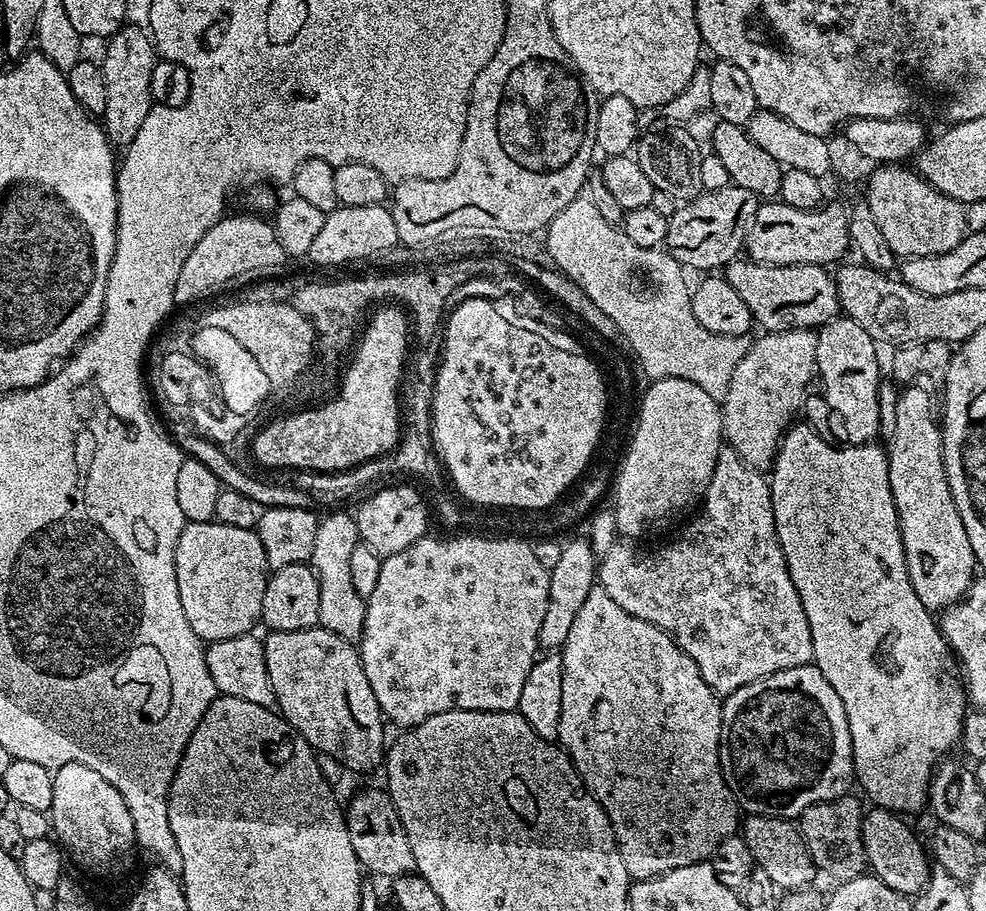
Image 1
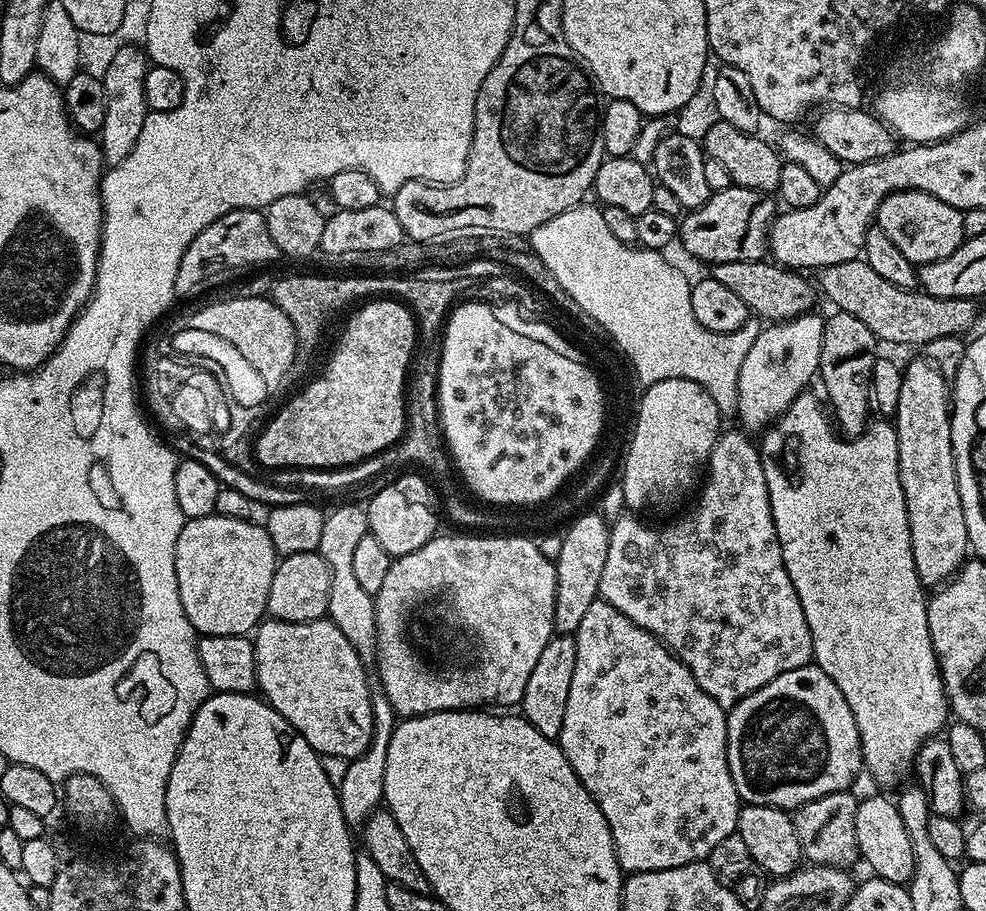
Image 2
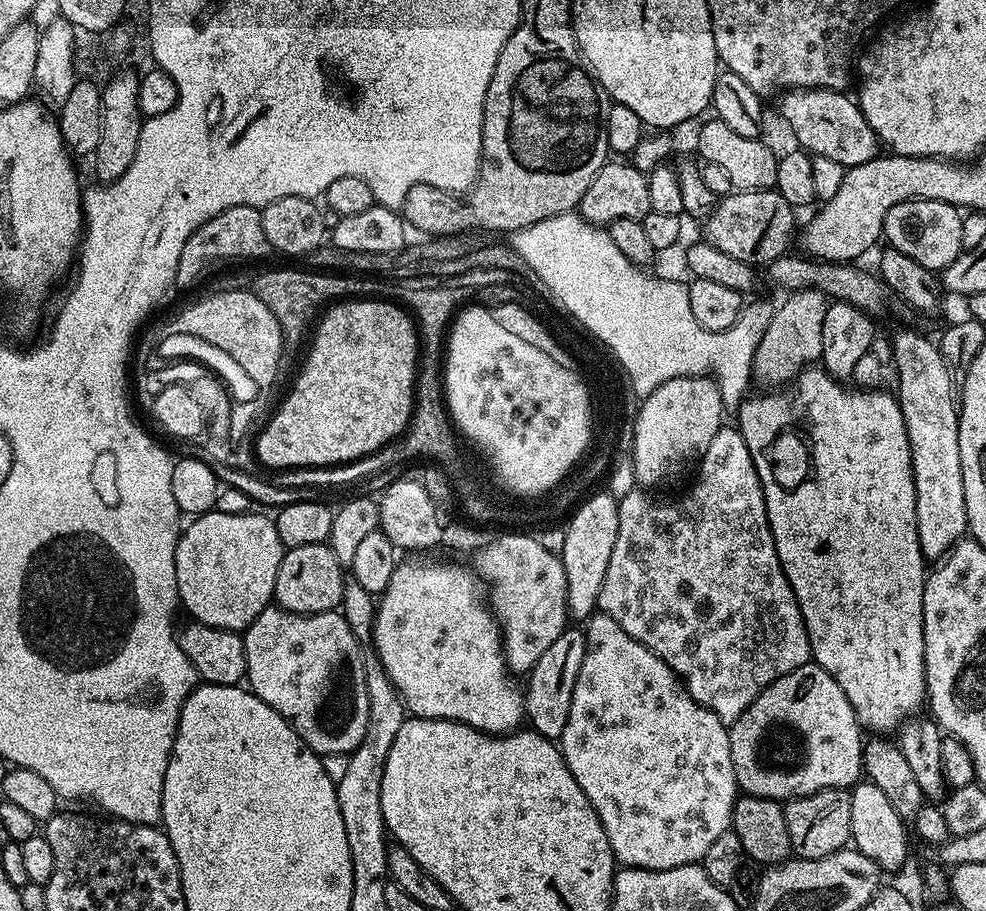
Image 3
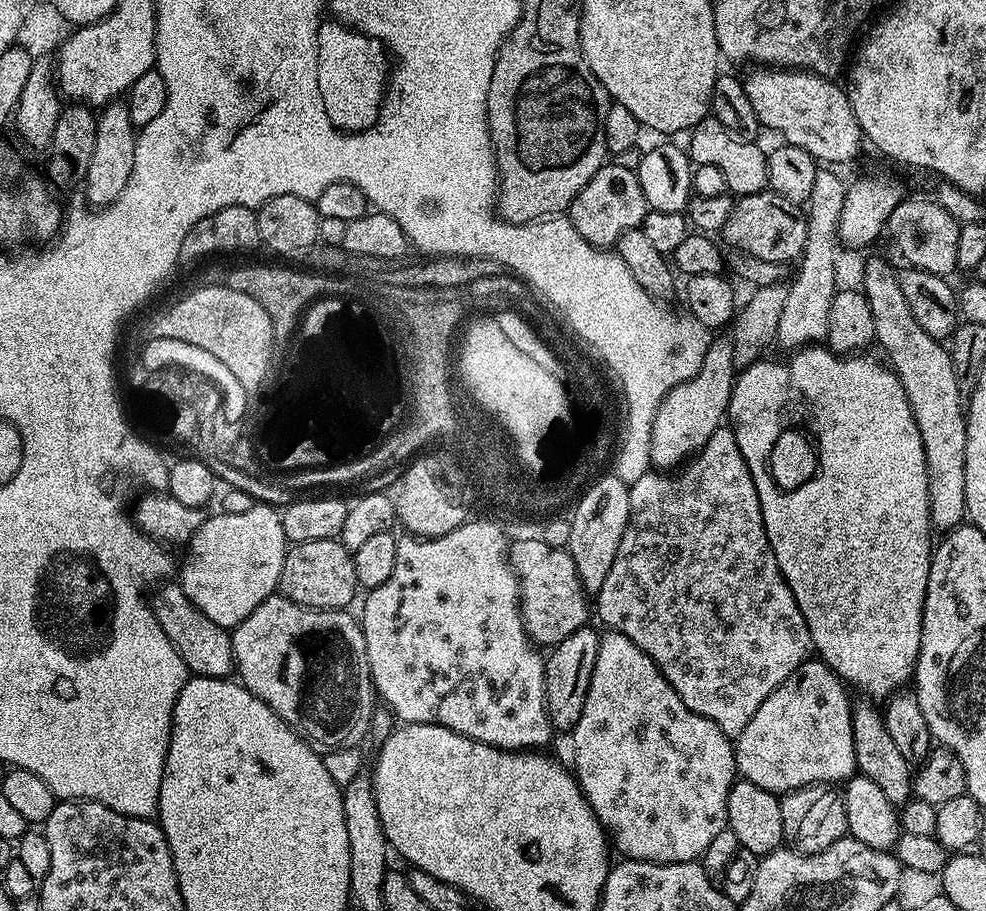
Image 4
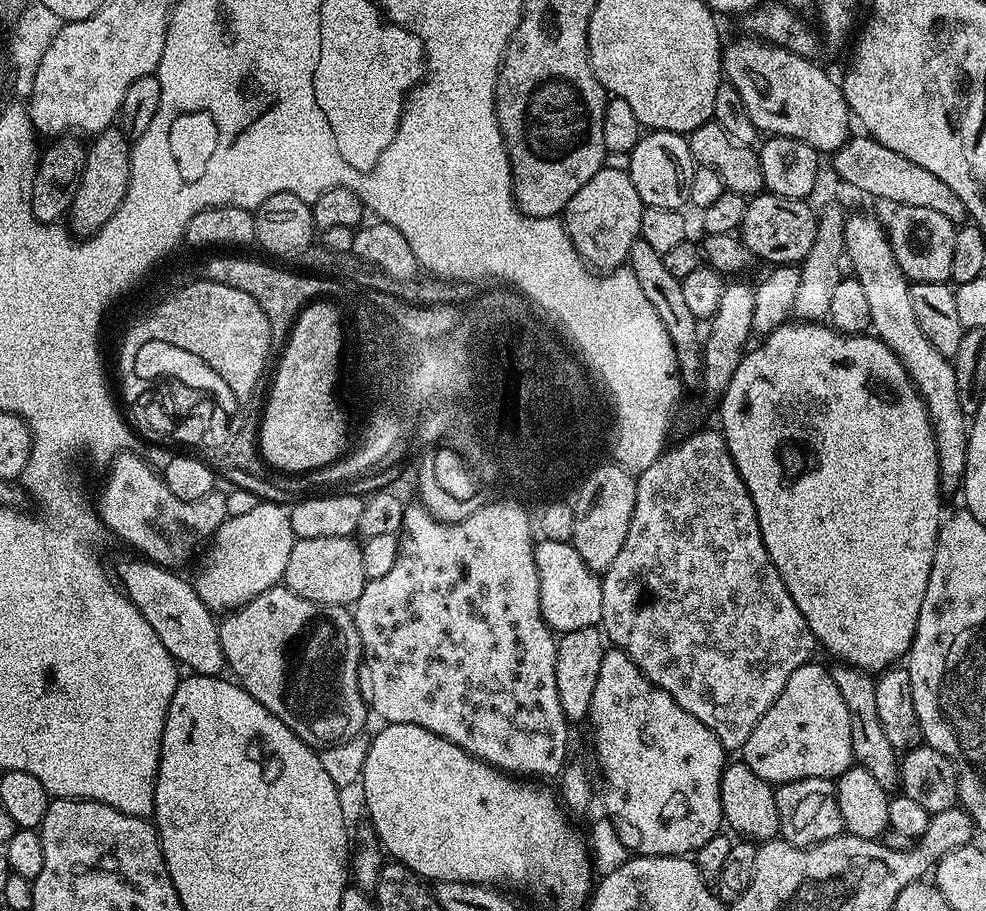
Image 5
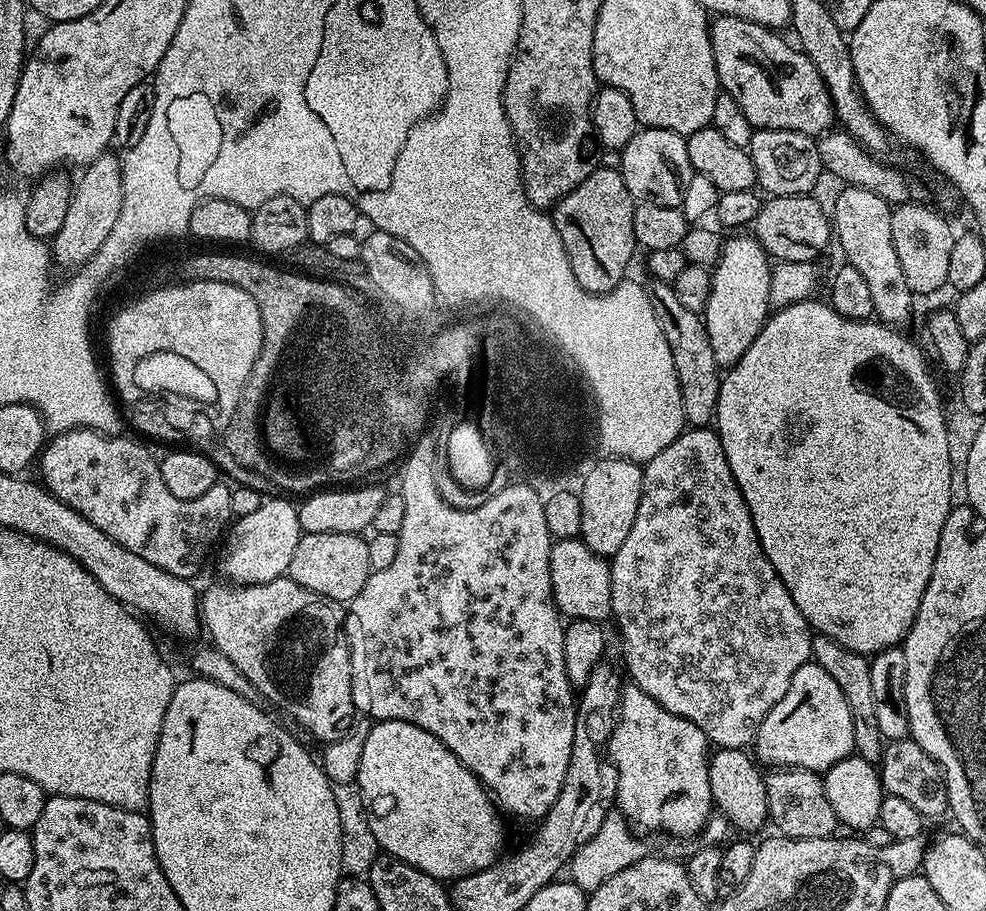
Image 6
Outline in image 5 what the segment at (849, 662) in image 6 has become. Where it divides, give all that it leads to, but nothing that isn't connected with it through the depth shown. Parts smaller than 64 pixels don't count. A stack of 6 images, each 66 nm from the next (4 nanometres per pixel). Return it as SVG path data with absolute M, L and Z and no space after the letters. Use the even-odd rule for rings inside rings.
M843 662L833 665L830 671L834 678L834 686L838 686L838 694L842 694L842 702L846 702L846 710L850 714L850 746L853 761L859 767L870 770L870 775L878 781L878 786L889 790L899 789L901 757L897 748L890 746L882 730L882 722L878 719L878 698L873 673L864 672L861 668L854 668Z

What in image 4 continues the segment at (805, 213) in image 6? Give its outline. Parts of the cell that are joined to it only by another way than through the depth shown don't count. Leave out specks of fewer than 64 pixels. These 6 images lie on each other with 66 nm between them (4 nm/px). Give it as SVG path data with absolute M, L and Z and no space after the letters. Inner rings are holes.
M771 190L739 197L733 203L730 218L726 218L722 233L722 239L729 244L729 249L754 254L754 258L762 258L765 262L787 265L799 261L803 256L807 237L808 218L801 205Z

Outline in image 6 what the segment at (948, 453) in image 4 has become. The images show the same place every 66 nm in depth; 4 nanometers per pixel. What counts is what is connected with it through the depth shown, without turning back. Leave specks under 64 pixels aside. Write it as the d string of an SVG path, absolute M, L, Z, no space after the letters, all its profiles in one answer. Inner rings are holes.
M845 187L843 191L836 200L836 216L834 212L834 232L838 240L840 236L843 259L866 278L870 298L874 301L875 319L889 326L904 326L900 324L912 316L914 294L910 286L906 286L906 274L902 274L902 262L898 262L898 250L894 250L893 205L878 198L878 194L870 194L870 190Z

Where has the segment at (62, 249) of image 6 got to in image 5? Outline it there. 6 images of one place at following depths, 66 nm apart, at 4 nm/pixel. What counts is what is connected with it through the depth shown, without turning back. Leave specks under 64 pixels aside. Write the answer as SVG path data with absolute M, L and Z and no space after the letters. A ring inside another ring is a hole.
M113 126L105 132L97 132L87 145L87 150L86 170L82 170L82 182L78 182L78 194L74 194L70 213L71 231L80 238L95 236L98 229L110 222L110 218L126 198L132 169L130 142L120 133L119 127Z

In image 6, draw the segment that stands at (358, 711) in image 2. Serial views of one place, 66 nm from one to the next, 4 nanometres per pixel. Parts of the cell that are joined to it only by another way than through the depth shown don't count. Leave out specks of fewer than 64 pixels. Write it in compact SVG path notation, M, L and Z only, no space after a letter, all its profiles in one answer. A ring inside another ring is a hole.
M287 575L261 584L233 586L223 583L205 592L203 589L199 597L202 624L212 635L214 647L226 654L242 674L246 674L257 697L265 696L294 723L301 724L314 739L329 742L346 735L358 713L352 697L348 636L344 632L345 605L322 594L314 594L306 590L306 586L298 586L298 582L289 580Z

